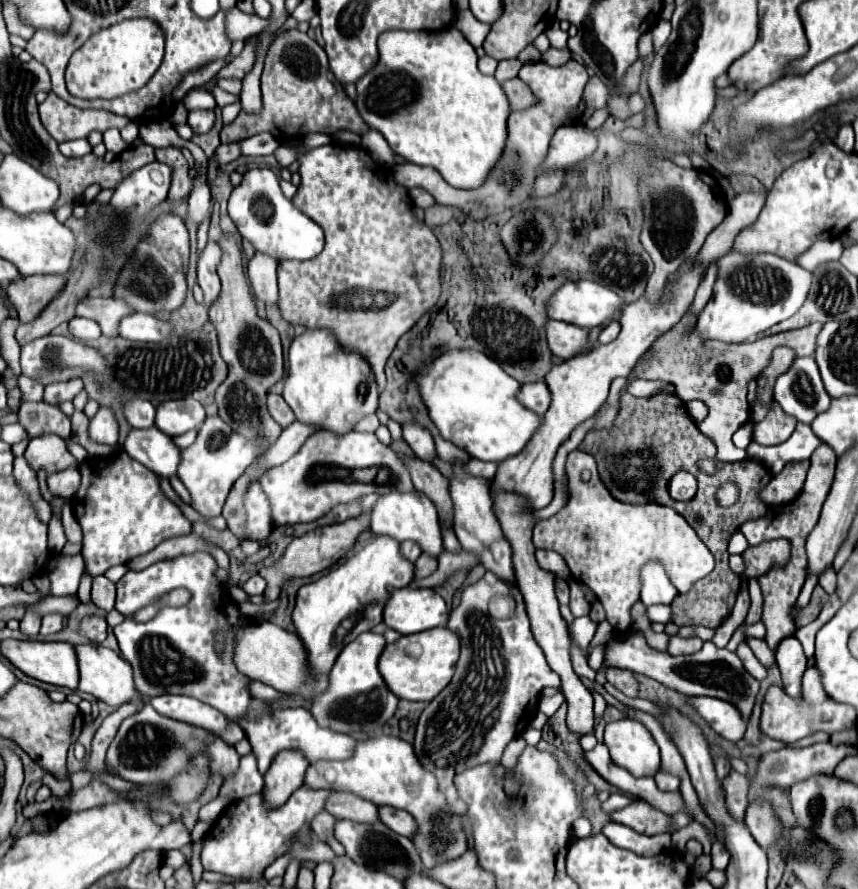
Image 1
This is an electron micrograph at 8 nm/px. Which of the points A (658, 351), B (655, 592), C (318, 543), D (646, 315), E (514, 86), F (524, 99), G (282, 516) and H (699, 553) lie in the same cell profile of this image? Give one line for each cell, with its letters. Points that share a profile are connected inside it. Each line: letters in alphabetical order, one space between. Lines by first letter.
A
B
C
D
E F
G
H

